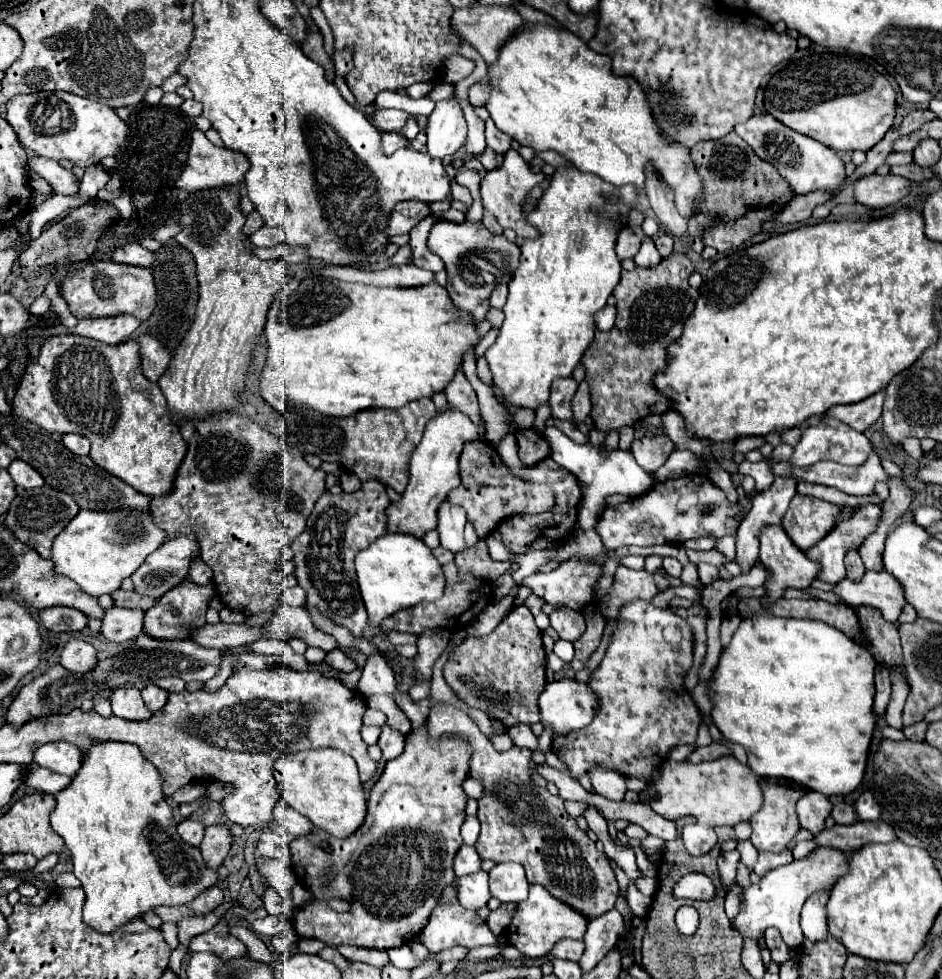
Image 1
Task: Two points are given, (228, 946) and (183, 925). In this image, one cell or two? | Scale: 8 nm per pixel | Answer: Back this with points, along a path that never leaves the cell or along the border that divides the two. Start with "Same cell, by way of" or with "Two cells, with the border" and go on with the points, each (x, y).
Two cells, with the border (187, 947), (194, 936), (211, 930), (223, 919)

